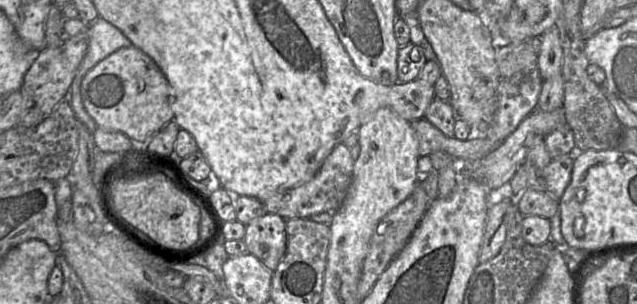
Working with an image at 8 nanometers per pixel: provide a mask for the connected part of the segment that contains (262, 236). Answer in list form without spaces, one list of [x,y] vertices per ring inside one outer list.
[[[265,213],[246,225],[243,240],[248,253],[274,272],[287,249],[286,220],[277,214]]]

